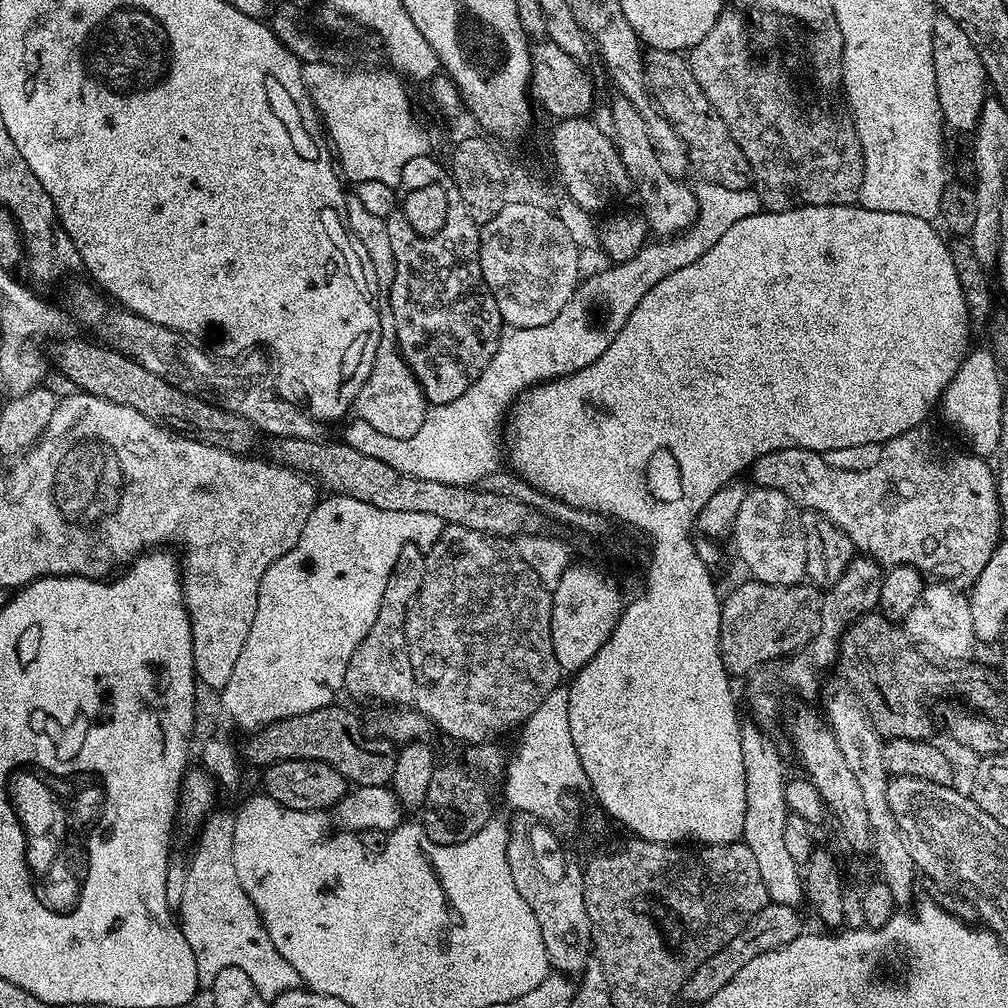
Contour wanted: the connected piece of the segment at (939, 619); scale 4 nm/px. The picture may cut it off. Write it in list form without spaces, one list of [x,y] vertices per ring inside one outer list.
[[[932,582],[924,587],[918,602],[914,602],[910,614],[902,621],[902,627],[915,644],[933,657],[941,656],[936,657],[941,661],[948,660],[944,662],[967,661],[971,657],[968,655],[971,654],[972,647],[977,647],[978,644],[974,622],[970,622],[968,596],[961,589],[943,582]]]

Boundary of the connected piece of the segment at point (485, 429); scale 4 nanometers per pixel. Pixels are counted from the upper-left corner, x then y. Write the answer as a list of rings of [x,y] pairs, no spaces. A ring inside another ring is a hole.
[[[705,179],[699,183],[694,188],[699,213],[687,231],[677,233],[667,240],[655,241],[656,244],[647,243],[628,261],[615,263],[609,266],[610,268],[590,277],[587,275],[577,285],[570,302],[562,306],[562,311],[552,321],[546,322],[546,326],[505,327],[500,333],[498,350],[494,350],[494,358],[490,358],[486,370],[482,370],[480,377],[472,381],[470,390],[454,398],[454,402],[429,407],[422,426],[418,426],[418,434],[410,438],[386,438],[386,434],[378,434],[374,426],[356,418],[353,419],[353,424],[342,433],[344,443],[354,446],[354,450],[362,454],[370,454],[370,458],[378,458],[378,462],[386,462],[386,466],[394,466],[394,470],[402,470],[402,474],[414,474],[414,478],[430,478],[430,482],[447,484],[479,485],[481,483],[479,480],[486,479],[499,466],[500,456],[502,460],[502,429],[506,424],[506,413],[527,388],[532,388],[545,380],[557,380],[563,376],[569,376],[590,366],[590,362],[598,362],[598,358],[602,358],[602,353],[606,351],[606,346],[610,346],[618,330],[626,326],[626,318],[630,318],[634,307],[658,282],[662,282],[667,275],[674,274],[675,270],[682,270],[683,267],[696,262],[726,234],[726,231],[730,230],[731,226],[743,218],[752,217],[754,213],[763,209],[763,204],[753,189],[733,190]],[[596,306],[604,306],[604,321],[600,325],[596,325]]]

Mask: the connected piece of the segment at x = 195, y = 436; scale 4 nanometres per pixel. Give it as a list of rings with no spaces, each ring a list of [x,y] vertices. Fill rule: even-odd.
[[[68,338],[55,341],[57,344],[54,368],[73,384],[73,389],[88,392],[103,400],[118,402],[122,406],[130,406],[130,410],[138,410],[138,414],[150,418],[154,423],[167,428],[169,432],[188,436],[192,440],[218,446],[239,456],[253,451],[251,448],[258,439],[256,428],[238,414],[221,408],[218,404],[212,404],[201,396],[186,394],[170,386],[170,382],[162,382],[158,374],[150,374],[146,366],[138,366],[138,362],[131,356],[124,356],[115,348],[93,342],[91,339],[88,339],[89,341],[64,339]]]

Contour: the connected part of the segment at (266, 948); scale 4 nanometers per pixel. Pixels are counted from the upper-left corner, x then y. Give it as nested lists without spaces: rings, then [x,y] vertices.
[[[213,810],[201,825],[196,853],[188,864],[184,889],[180,892],[178,923],[194,950],[198,962],[196,979],[201,985],[211,986],[214,978],[218,978],[218,970],[241,968],[250,974],[261,992],[275,998],[290,988],[301,987],[302,981],[294,966],[290,966],[290,962],[286,962],[286,958],[282,958],[268,941],[268,932],[260,915],[234,874],[235,821],[231,811]]]

